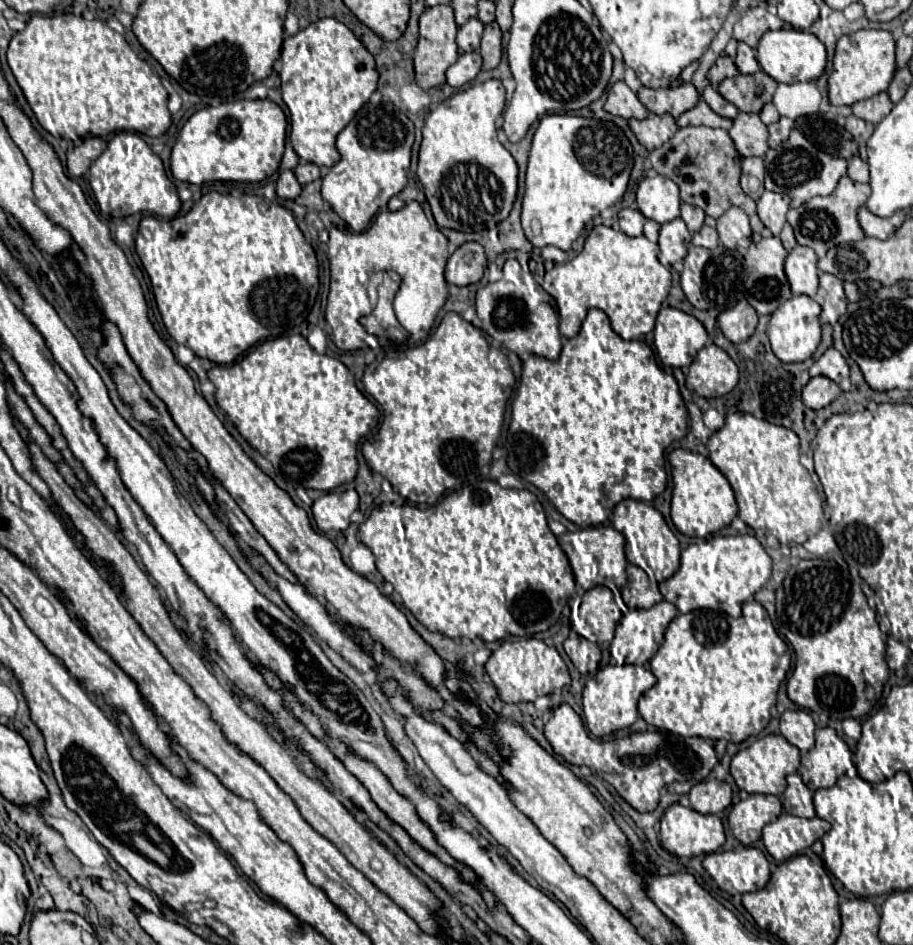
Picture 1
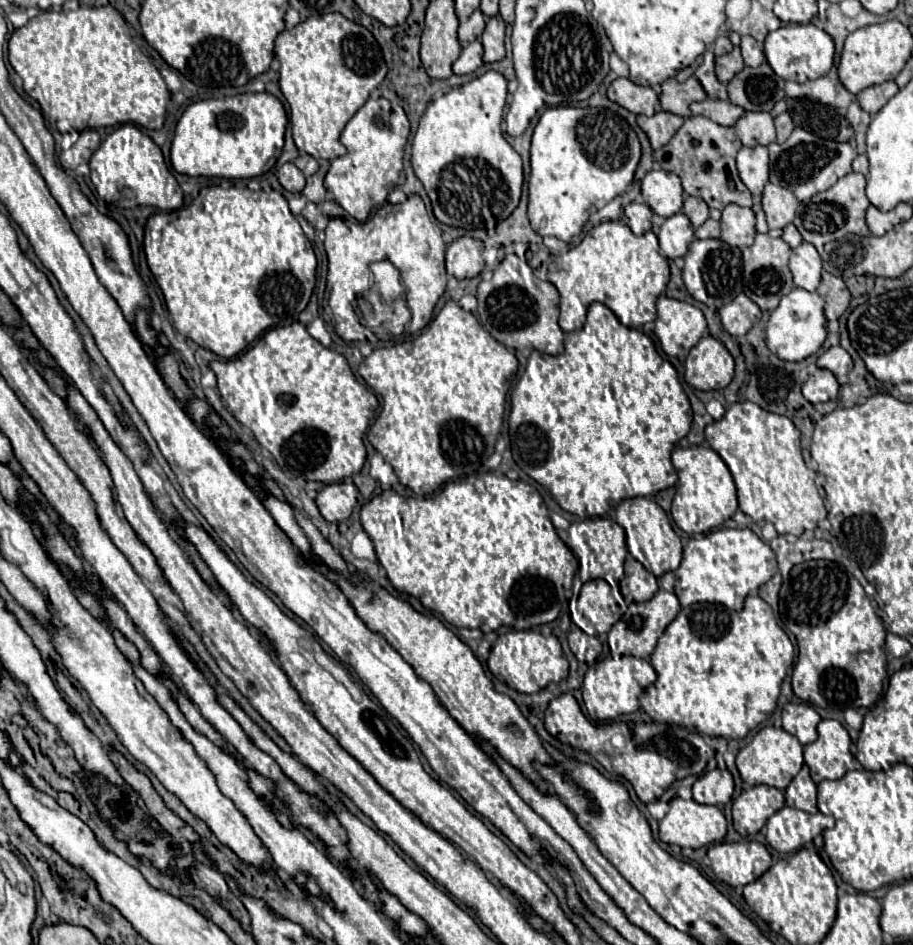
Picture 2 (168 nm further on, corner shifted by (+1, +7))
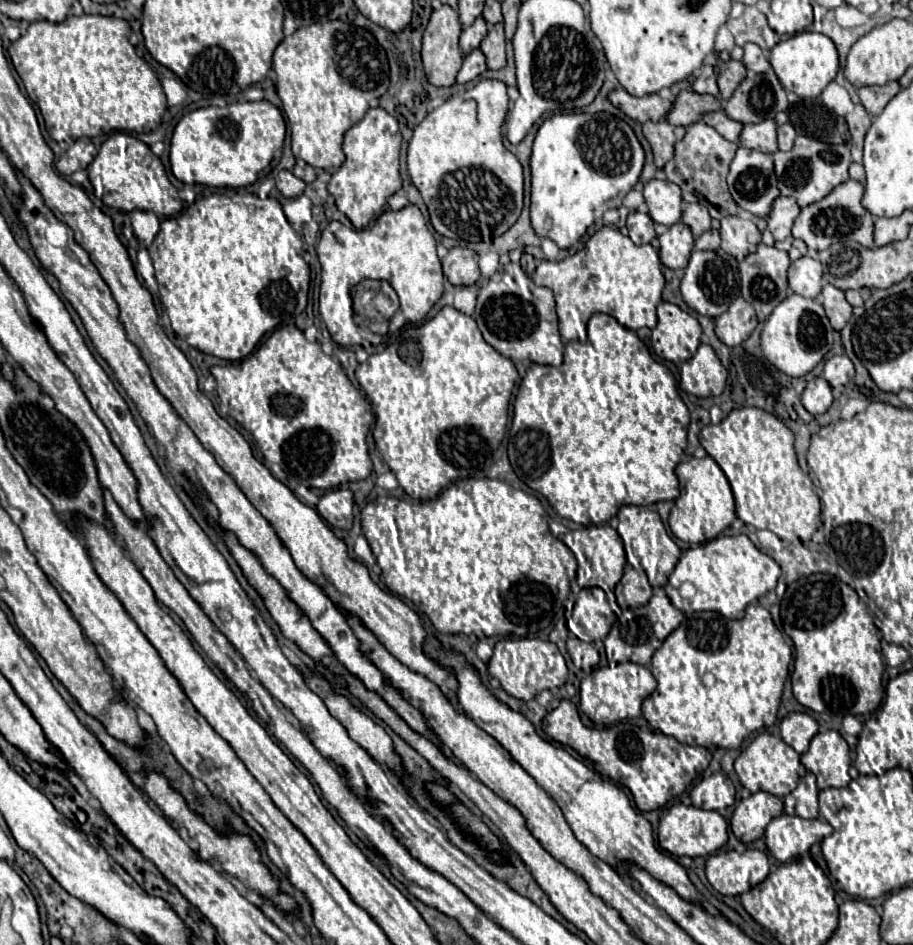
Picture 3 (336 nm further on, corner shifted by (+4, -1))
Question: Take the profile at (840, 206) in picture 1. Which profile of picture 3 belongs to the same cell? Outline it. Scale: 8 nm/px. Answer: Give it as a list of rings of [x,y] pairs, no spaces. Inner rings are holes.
[[[848,179],[840,183],[832,193],[828,193],[824,199],[800,209],[800,215],[796,217],[792,227],[794,239],[802,239],[810,253],[828,249],[830,245],[840,241],[856,241],[862,247],[874,247],[874,241],[872,241],[874,217],[870,215],[870,211],[862,207],[860,203],[862,193],[864,193],[864,187],[858,181]]]

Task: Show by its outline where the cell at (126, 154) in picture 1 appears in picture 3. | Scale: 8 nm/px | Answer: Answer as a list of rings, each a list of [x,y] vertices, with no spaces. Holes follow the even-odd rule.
[[[114,133],[108,137],[96,159],[88,165],[88,177],[94,187],[94,195],[108,207],[130,213],[130,211],[152,211],[158,217],[174,217],[182,209],[178,189],[168,181],[164,167],[158,157],[150,153],[150,147],[128,133]]]

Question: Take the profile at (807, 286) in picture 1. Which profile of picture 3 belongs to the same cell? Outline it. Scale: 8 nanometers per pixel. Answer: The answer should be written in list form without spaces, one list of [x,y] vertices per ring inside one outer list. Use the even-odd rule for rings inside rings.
[[[804,255],[790,263],[788,269],[790,289],[802,297],[818,297],[822,291],[822,265],[810,255]]]

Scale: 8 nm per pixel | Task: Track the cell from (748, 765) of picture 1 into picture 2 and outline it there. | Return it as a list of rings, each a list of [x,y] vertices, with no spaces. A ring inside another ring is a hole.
[[[763,727],[757,735],[737,753],[737,769],[741,779],[749,785],[771,785],[777,789],[785,789],[791,779],[803,767],[803,745],[797,741],[795,735],[787,733],[785,729],[777,727]]]

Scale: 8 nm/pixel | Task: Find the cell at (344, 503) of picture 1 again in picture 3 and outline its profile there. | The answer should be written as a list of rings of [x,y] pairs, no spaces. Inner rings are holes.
[[[340,487],[340,489],[324,493],[316,509],[320,517],[332,527],[350,529],[352,527],[352,507],[354,507],[352,491],[348,487]]]

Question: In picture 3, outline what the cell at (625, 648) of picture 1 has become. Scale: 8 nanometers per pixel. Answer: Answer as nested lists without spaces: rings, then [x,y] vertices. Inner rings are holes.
[[[654,595],[644,607],[624,609],[618,621],[612,625],[612,631],[604,639],[604,648],[609,665],[617,663],[638,663],[648,665],[654,651],[662,645],[662,641],[680,625],[682,613],[670,603],[666,595]]]

